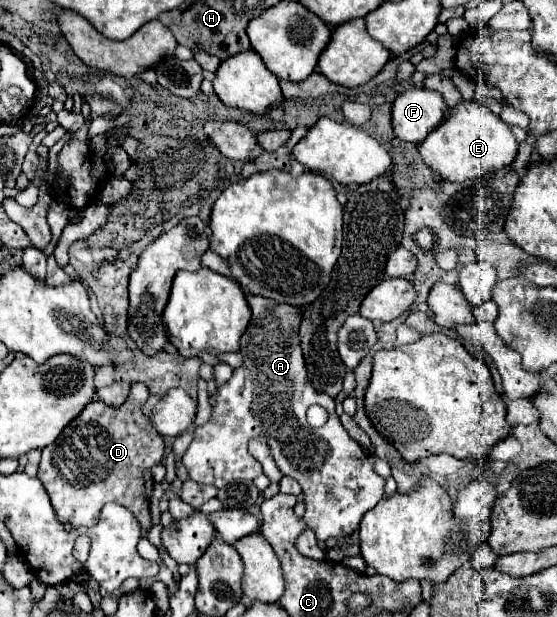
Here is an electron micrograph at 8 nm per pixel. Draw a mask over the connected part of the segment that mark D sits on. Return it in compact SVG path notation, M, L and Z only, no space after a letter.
M135 383L121 407L91 401L83 413L63 429L55 443L43 449L37 477L45 485L61 523L71 523L73 527L93 527L101 507L115 501L133 511L143 531L151 529L153 523L147 491L153 483L151 467L163 459L163 439L141 413L147 397L147 387Z

